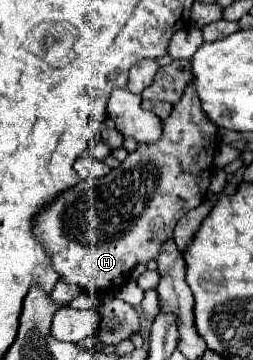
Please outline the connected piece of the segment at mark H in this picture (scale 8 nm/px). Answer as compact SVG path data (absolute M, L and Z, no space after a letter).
M189 85L179 103L173 105L173 111L171 115L161 121L161 129L163 129L163 135L155 141L155 143L137 143L137 149L133 153L127 155L127 159L123 159L119 163L119 167L111 169L109 175L105 177L99 177L99 179L87 179L87 181L79 181L75 187L63 191L51 205L47 205L39 215L37 215L37 225L33 227L33 233L37 233L37 239L41 243L45 243L45 249L49 249L49 255L51 255L51 261L53 261L53 269L59 273L59 277L65 281L65 283L73 283L73 285L79 285L83 293L87 295L111 295L111 293L117 293L117 289L127 281L125 275L137 265L137 263L147 263L151 259L157 257L159 253L159 247L161 247L161 241L165 241L165 237L173 237L173 227L175 223L191 209L195 209L197 205L203 203L203 197L205 197L205 191L209 187L209 179L211 179L211 171L213 171L213 155L215 155L215 149L217 149L217 127L211 125L211 121L205 117L203 109L201 109L201 103L197 101L197 93L193 93L193 85Z

